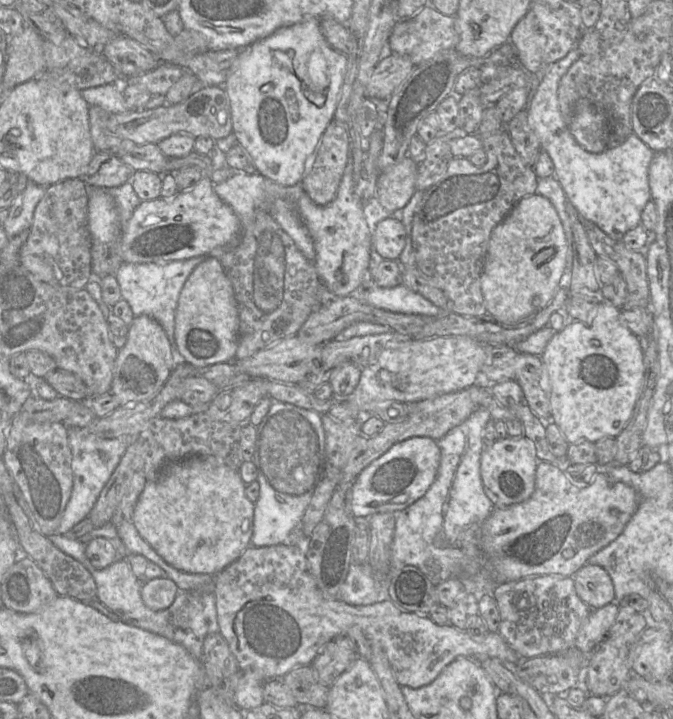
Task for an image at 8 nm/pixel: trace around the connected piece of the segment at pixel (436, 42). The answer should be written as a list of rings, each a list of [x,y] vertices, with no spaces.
[[[426,5],[409,20],[397,22],[389,37],[389,47],[392,53],[406,56],[418,66],[443,50],[455,49],[458,40],[455,17],[443,15],[433,5]]]

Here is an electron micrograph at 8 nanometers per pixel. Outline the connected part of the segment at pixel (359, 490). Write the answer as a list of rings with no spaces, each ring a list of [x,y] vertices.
[[[413,437],[393,445],[365,468],[352,487],[352,514],[364,520],[376,513],[400,512],[419,500],[436,479],[441,451],[437,441],[429,437]]]

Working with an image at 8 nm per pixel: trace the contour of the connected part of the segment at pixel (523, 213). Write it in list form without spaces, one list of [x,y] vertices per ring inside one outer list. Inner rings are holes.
[[[536,193],[523,197],[491,232],[481,273],[487,313],[505,324],[539,313],[562,285],[567,249],[563,226],[551,201]]]

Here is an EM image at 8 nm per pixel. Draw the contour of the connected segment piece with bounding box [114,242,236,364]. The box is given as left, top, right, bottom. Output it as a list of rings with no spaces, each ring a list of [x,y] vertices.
[[[236,242],[234,244],[226,244],[216,247],[206,254],[182,260],[151,263],[123,262],[116,270],[114,276],[119,283],[122,299],[129,303],[135,317],[147,315],[161,324],[169,339],[176,364],[185,361],[178,350],[174,335],[176,309],[183,286],[190,274],[200,263],[209,257],[218,257],[220,259],[224,252],[233,249],[235,246]]]

